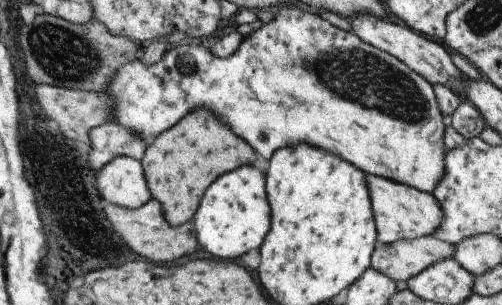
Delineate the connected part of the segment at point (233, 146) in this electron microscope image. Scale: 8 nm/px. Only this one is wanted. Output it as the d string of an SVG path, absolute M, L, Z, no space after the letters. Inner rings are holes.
M198 110L162 132L145 148L140 160L151 199L160 202L165 220L178 227L192 221L208 186L221 175L256 160L254 150L236 136L212 114Z

